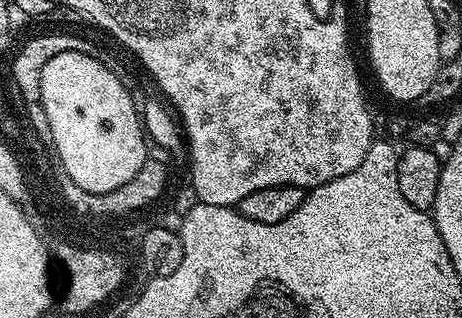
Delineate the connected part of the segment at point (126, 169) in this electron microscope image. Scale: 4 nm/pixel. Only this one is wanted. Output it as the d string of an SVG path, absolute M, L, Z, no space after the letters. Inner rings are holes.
M75 52L61 53L50 58L41 72L40 103L43 104L47 119L46 131L49 133L50 147L68 177L82 190L95 196L129 184L133 174L137 174L137 170L141 170L143 163L149 159L149 140L145 135L140 109L135 109L135 100L119 81L118 74L118 71L102 65L97 58Z

